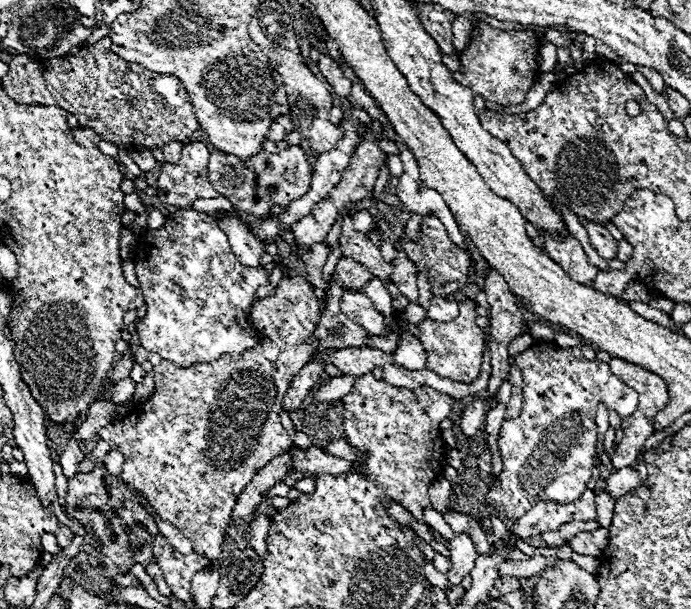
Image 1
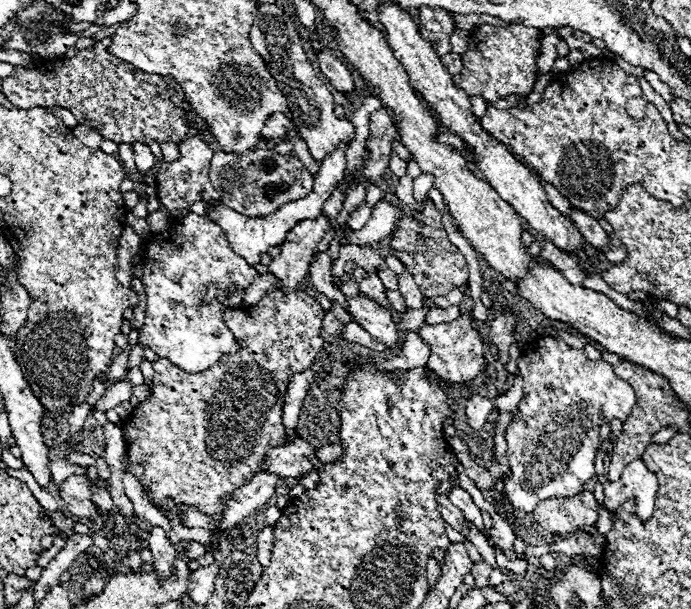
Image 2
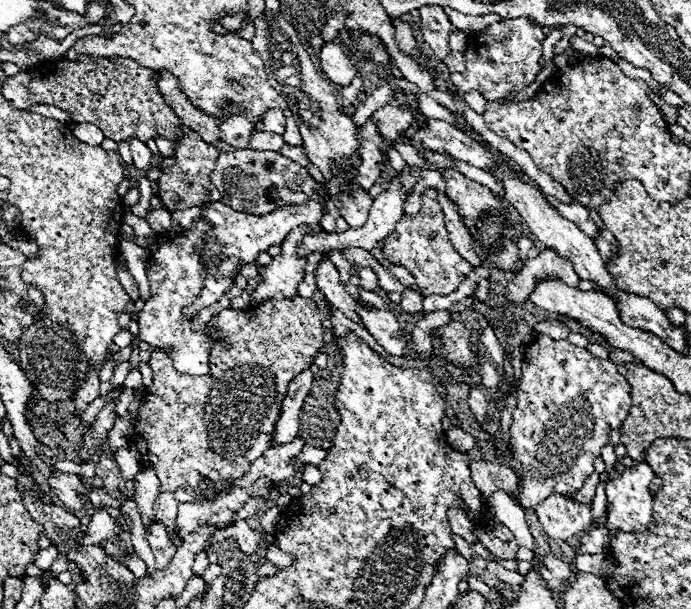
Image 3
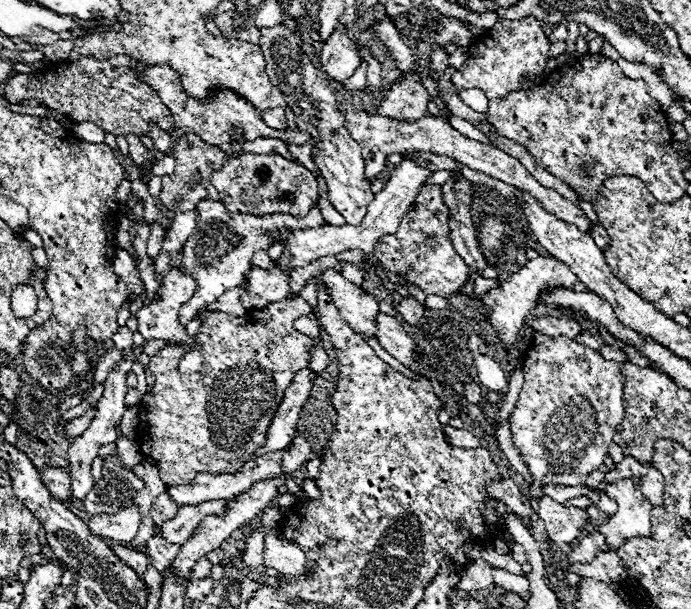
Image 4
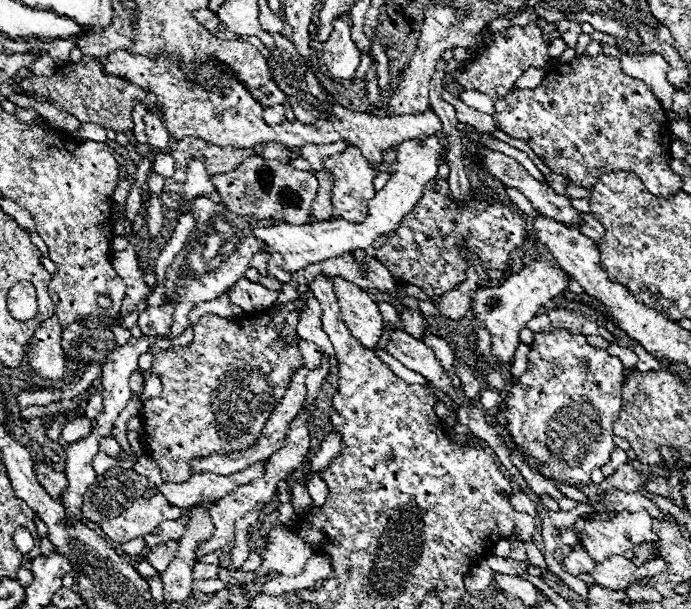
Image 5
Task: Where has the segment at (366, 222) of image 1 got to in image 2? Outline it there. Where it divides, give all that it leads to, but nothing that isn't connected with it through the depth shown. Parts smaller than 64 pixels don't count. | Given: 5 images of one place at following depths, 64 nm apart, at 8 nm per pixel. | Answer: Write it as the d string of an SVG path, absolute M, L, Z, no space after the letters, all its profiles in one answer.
M362 202L354 212L350 212L348 214L348 220L346 220L346 224L350 226L350 228L362 228L366 222L370 220L370 206L366 204L366 202Z

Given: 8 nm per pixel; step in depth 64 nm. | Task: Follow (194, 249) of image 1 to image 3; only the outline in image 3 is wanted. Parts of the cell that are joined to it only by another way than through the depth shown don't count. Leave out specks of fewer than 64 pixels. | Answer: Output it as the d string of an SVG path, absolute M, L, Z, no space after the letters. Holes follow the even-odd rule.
M196 220L192 230L186 232L182 238L164 238L158 240L158 250L152 254L148 262L148 278L150 278L150 300L144 304L142 312L138 314L138 324L140 324L140 334L138 338L142 342L148 342L150 346L156 348L172 348L172 358L174 366L182 374L190 376L200 376L208 372L208 354L210 354L210 342L206 336L212 332L202 330L202 332L192 332L190 324L192 320L182 318L182 308L190 306L194 298L198 298L202 290L202 280L204 280L204 268L198 260L198 252L194 252L194 246L202 244L202 236L210 224L206 220ZM226 258L220 262L220 268L218 268L218 274L220 276L232 276L232 274L238 274L238 260L236 258Z

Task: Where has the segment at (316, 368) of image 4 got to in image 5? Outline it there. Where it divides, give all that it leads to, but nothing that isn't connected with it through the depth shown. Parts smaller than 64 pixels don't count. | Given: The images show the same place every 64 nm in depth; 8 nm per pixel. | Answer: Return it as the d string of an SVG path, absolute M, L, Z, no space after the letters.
M300 340L298 346L300 346L300 354L302 354L302 358L304 358L304 366L306 366L308 370L318 368L318 366L320 366L322 350L320 350L316 344L308 342L308 340Z

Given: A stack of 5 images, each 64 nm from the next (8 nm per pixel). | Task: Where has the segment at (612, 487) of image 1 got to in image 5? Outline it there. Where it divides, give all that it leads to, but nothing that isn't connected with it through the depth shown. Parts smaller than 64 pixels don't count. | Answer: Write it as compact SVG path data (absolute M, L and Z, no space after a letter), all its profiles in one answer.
M646 510L630 514L630 512L620 512L616 514L612 520L608 522L595 522L595 520L587 520L587 515L579 517L574 525L574 530L578 534L580 544L584 546L584 550L588 552L588 556L594 562L604 562L612 556L624 556L628 560L634 560L634 546L644 544L644 542L658 542L658 536L652 532L652 518Z

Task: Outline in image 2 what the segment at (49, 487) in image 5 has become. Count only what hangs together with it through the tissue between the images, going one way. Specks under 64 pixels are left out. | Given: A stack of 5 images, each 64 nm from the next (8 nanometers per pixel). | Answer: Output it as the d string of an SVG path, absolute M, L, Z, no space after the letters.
M72 474L58 486L60 498L66 502L64 508L78 518L96 518L102 514L92 502L92 482L86 476Z

